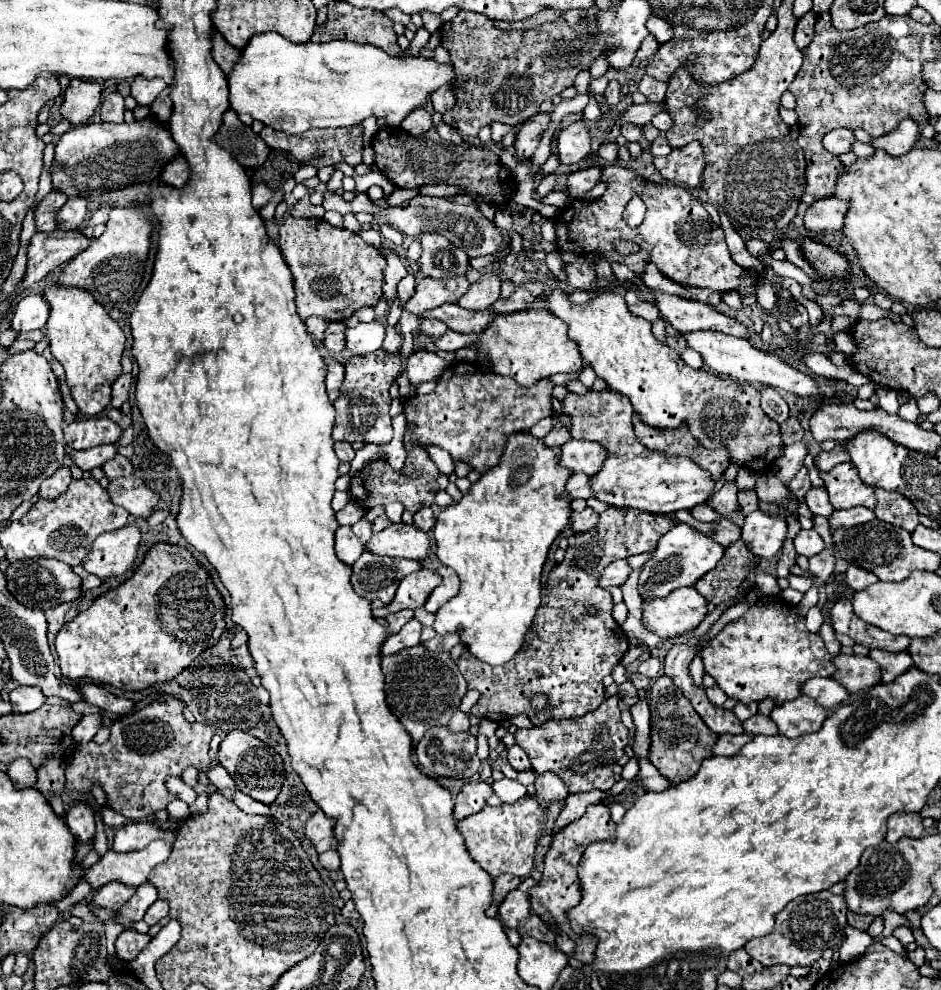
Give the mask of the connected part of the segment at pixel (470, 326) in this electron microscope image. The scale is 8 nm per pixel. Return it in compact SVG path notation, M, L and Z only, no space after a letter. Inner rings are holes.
M442 304L422 316L424 318L440 318L442 322L446 322L446 326L450 330L460 332L460 334L478 334L478 332L486 330L486 326L494 320L496 314L492 310L470 312L458 304Z

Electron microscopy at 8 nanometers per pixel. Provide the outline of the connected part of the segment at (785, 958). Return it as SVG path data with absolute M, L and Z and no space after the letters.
M828 890L798 896L794 898L794 902L788 902L782 912L778 912L774 930L762 938L748 940L744 950L764 966L814 966L826 948L842 946L846 912L848 908L844 896L836 896Z

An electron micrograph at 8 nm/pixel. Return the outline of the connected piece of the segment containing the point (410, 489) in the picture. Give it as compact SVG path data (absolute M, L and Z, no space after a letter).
M416 444L414 448L408 450L408 458L402 470L394 470L386 458L370 460L360 472L352 476L348 492L356 502L356 506L362 510L370 510L374 506L386 506L390 502L402 502L406 510L418 512L424 506L432 506L436 492L444 490L446 486L448 486L448 476L436 468L426 448L418 448Z

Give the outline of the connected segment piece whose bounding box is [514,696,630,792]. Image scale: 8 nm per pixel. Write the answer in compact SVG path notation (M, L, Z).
M610 696L604 700L594 712L588 712L586 716L580 716L578 720L548 720L546 724L538 728L528 728L528 730L516 730L514 732L516 744L528 754L532 768L542 774L542 772L554 772L562 776L562 782L566 784L568 792L588 792L588 790L608 790L614 784L614 772L612 766L620 760L624 748L630 744L630 730L622 724L620 720L620 708L618 708L618 696Z

